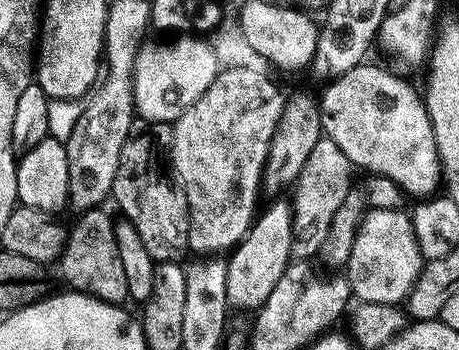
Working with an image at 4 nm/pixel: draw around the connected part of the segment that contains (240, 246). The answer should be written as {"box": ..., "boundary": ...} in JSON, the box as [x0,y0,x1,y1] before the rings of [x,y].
{"box":[226,201,294,310],"boundary":[[[288,201],[273,202],[256,215],[249,233],[237,243],[228,255],[226,270],[226,296],[230,303],[238,302],[251,310],[261,307],[275,289],[275,284],[294,257],[293,207]]]}

